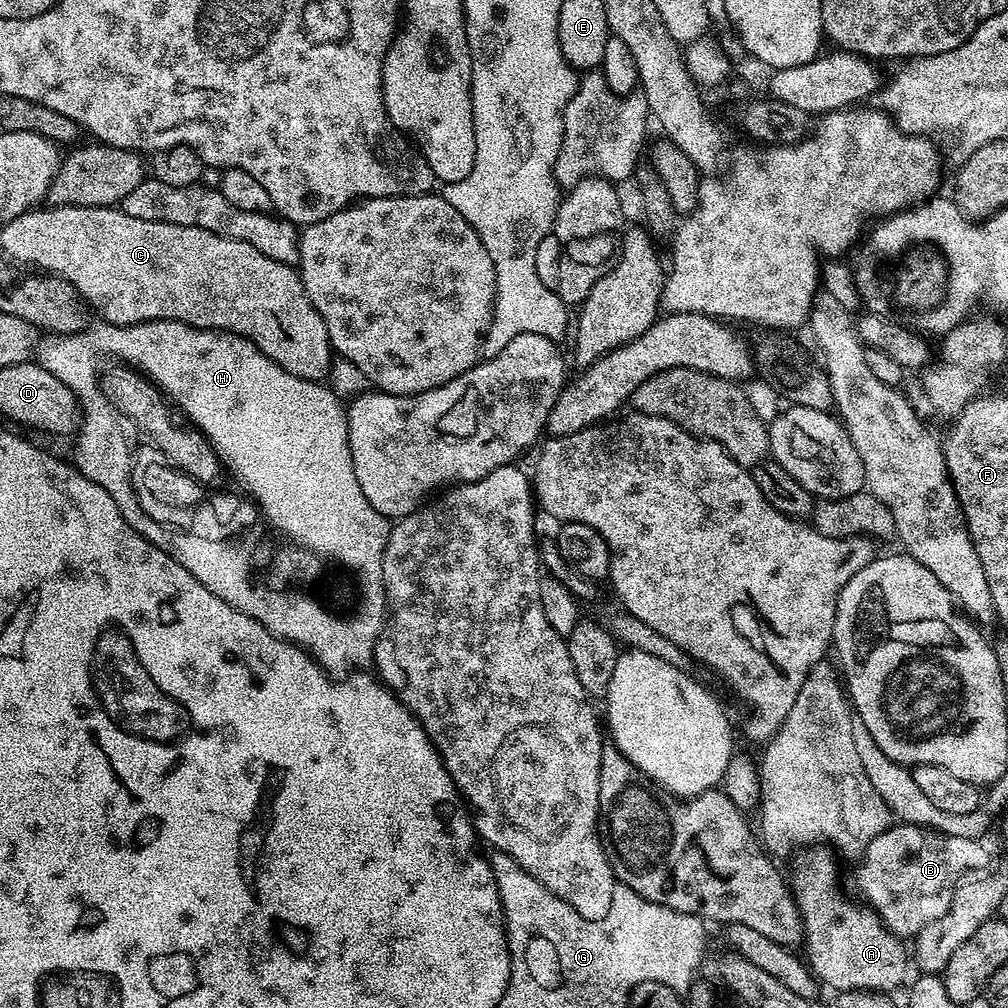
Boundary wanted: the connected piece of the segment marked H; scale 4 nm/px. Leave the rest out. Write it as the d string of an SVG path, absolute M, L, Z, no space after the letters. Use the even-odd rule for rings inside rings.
M160 320L160 328L148 328L148 336L152 336L152 368L164 368L164 376L160 376L160 380L164 380L164 385L159 387L159 391L170 394L170 398L172 398L172 402L174 402L174 408L176 408L176 412L180 414L182 422L194 422L194 426L200 431L200 436L206 438L206 450L208 450L208 454L214 458L216 468L218 468L220 472L228 472L229 477L234 481L235 487L237 484L237 486L240 487L258 507L260 507L261 514L268 519L267 524L266 521L260 520L260 518L250 518L250 526L246 526L246 528L243 528L241 531L238 530L238 526L236 526L237 530L228 530L228 528L222 528L222 530L220 530L220 528L216 526L216 542L208 542L208 540L206 540L206 542L204 542L204 540L202 540L202 542L196 542L196 540L190 542L190 538L186 538L186 540L184 540L186 544L180 544L182 550L176 550L176 552L182 552L182 554L174 554L174 540L172 540L172 542L166 540L166 544L160 540L156 544L159 548L161 548L161 546L166 546L166 552L171 554L179 564L186 566L186 570L190 570L190 574L194 574L194 578L198 578L198 582L202 582L202 586L206 586L206 590L218 594L218 598L222 598L222 602L234 606L242 614L246 614L250 618L262 622L262 626L266 626L266 630L270 630L274 635L280 637L281 640L288 640L292 644L297 644L298 647L304 649L304 651L307 652L325 672L331 674L333 677L344 678L353 670L367 669L364 667L372 660L372 651L376 648L376 639L379 638L380 631L382 631L383 628L386 628L386 601L384 598L384 583L382 582L382 558L384 557L384 551L386 550L386 542L388 541L390 520L389 517L378 514L378 510L374 510L374 506L370 506L370 502L366 502L366 494L362 494L362 486L358 486L358 478L354 478L354 462L350 458L350 446L348 445L348 413L341 398L330 389L327 383L317 382L315 380L303 380L294 374L290 374L286 370L282 370L282 366L278 366L278 362L274 362L266 354L262 354L262 350L258 350L256 344L251 344L246 337L240 336L236 332L217 332L214 328L191 328L189 324L183 324L177 320ZM190 544L196 544L196 546L198 546L198 548L194 548L194 554L192 554L192 550L186 550L186 546L190 546ZM256 556L261 556L262 559L268 560L269 572L252 572L252 567L256 564Z

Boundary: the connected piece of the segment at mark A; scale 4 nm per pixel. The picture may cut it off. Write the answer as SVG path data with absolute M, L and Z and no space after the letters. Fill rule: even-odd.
M812 846L801 852L792 868L790 892L800 912L802 948L808 951L806 963L812 975L823 987L825 984L836 992L891 993L891 988L904 980L903 943L881 924L871 908L855 899L844 900L836 873L837 857L831 847Z

